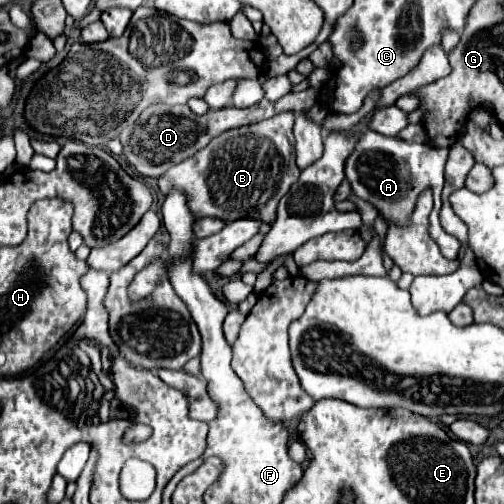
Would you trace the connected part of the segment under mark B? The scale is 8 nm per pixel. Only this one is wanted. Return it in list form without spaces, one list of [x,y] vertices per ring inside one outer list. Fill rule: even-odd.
[[[280,112],[268,120],[222,132],[198,154],[162,174],[158,178],[158,188],[164,196],[172,190],[182,192],[196,218],[210,216],[224,222],[252,218],[272,224],[276,216],[276,200],[290,190],[300,172],[294,160],[292,126],[294,112]]]

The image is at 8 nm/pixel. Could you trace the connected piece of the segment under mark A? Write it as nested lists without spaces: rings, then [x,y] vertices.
[[[372,130],[362,134],[350,154],[346,158],[346,180],[352,186],[352,192],[362,200],[370,202],[386,222],[406,222],[410,218],[410,210],[414,210],[414,202],[426,186],[432,186],[434,192],[434,210],[430,212],[430,238],[438,244],[446,258],[456,258],[460,250],[460,242],[446,234],[440,226],[438,212],[440,212],[440,192],[444,186],[444,164],[448,158],[448,148],[430,148],[428,144],[414,144],[404,142],[400,138],[390,138]]]

